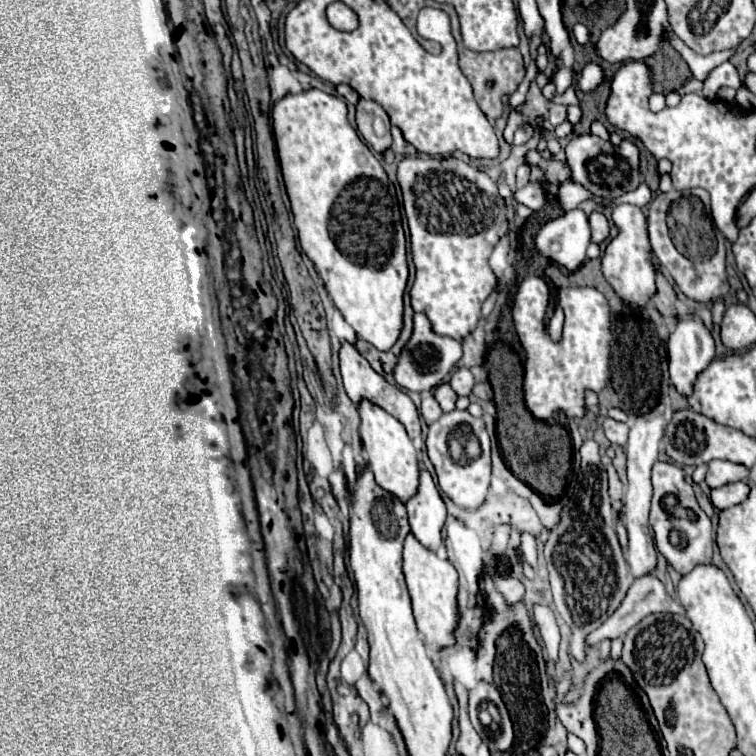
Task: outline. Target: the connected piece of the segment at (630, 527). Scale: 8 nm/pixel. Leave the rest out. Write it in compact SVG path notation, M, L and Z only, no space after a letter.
M663 403L651 411L651 415L639 415L635 417L635 423L631 425L629 441L627 441L627 493L625 493L625 527L629 533L629 547L627 547L627 563L631 567L633 577L653 573L657 563L657 551L653 545L653 537L649 531L649 501L651 501L651 467L657 461L659 455L659 443L665 431L663 421Z

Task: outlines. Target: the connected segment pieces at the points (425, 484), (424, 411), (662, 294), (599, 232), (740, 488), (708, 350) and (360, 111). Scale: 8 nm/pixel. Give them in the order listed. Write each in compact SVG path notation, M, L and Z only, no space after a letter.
M421 469L421 483L415 499L409 499L407 503L407 515L409 515L411 533L415 535L415 539L425 549L437 553L439 547L443 545L441 529L443 529L447 511L433 483L433 477L425 469Z
M423 393L421 395L421 415L423 415L423 419L427 421L427 423L433 423L433 421L437 421L439 417L441 417L441 407L439 407L439 403L435 401L435 397L433 397L433 393Z
M659 273L659 275L657 275L657 295L655 295L655 299L653 299L655 309L657 309L663 317L675 319L675 317L677 317L675 301L677 301L677 295L675 295L673 287L671 287L671 285L667 283L667 279Z
M601 211L591 213L589 223L591 223L591 233L593 233L593 237L591 237L593 243L601 243L609 237L609 223Z
M735 481L735 483L727 483L723 487L711 489L709 499L717 509L727 509L727 507L733 507L733 505L741 503L743 499L747 499L747 495L749 495L749 485L745 481Z
M677 317L673 323L673 333L669 337L669 375L675 389L687 399L693 391L693 383L699 373L707 369L707 365L715 357L715 343L709 329L699 321L699 317Z
M359 99L357 103L357 127L363 135L365 143L371 145L375 151L383 153L391 147L391 133L389 133L389 117L383 111L383 107L375 101Z

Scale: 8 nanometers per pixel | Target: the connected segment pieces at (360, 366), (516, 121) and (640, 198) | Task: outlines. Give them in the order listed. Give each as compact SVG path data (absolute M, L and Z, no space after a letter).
M345 343L339 351L339 359L341 359L341 375L343 375L343 385L345 385L345 391L349 395L349 399L359 405L363 399L371 401L373 405L385 409L389 415L393 415L397 421L401 421L407 429L407 435L411 439L419 437L421 435L421 423L419 423L419 413L413 405L413 401L409 399L407 393L403 393L397 385L391 385L387 383L379 373L375 373L371 369L371 365L359 355L359 351L353 347L353 343Z
M512 109L508 124L503 132L503 137L509 144L512 143L514 133L518 129L518 127L522 124L522 113L517 112L515 109Z
M645 182L640 183L637 189L613 199L608 205L610 208L615 208L619 204L629 203L639 207L643 207L649 203L652 197L652 192Z

